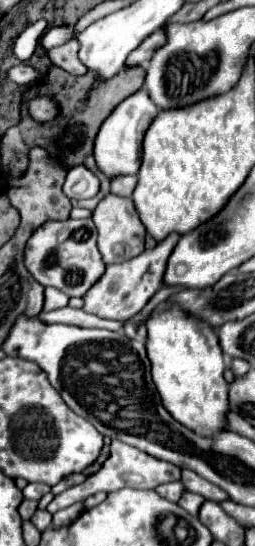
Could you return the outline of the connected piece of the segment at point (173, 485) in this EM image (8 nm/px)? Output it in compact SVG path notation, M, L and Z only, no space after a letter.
M169 482L169 484L157 486L155 492L157 492L159 496L171 500L171 502L179 502L179 498L181 498L183 492L185 492L185 486L183 486L183 482Z

